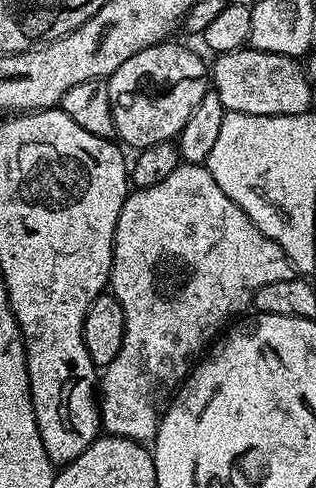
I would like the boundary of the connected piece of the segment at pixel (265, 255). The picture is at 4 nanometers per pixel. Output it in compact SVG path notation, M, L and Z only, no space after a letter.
M182 162L179 163L176 170L172 170L172 174L168 174L168 178L164 178L164 182L156 182L156 186L148 186L147 188L134 188L127 195L124 206L120 210L120 218L116 222L116 234L114 235L114 253L112 254L108 288L124 310L124 330L126 333L124 334L124 342L120 342L120 354L116 354L114 361L104 369L100 376L101 427L112 436L123 436L139 442L153 441L154 435L158 432L158 423L162 421L162 413L172 399L172 393L190 375L191 368L194 367L199 357L211 347L215 337L231 321L241 317L253 305L256 290L260 290L272 282L295 279L295 276L296 269L294 263L288 258L288 254L284 254L282 247L276 242L272 242L272 238L265 236L250 221L245 210L236 206L236 202L232 202L232 198L228 198L228 194L224 194L224 190L220 190L220 186L216 186L216 178L212 178L212 174L205 166Z

